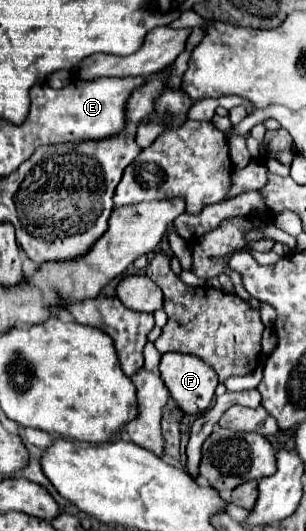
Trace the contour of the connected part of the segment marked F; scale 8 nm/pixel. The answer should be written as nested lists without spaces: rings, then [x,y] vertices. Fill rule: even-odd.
[[[167,352],[161,356],[159,372],[171,398],[185,414],[199,416],[209,408],[219,382],[215,370],[201,358]]]

